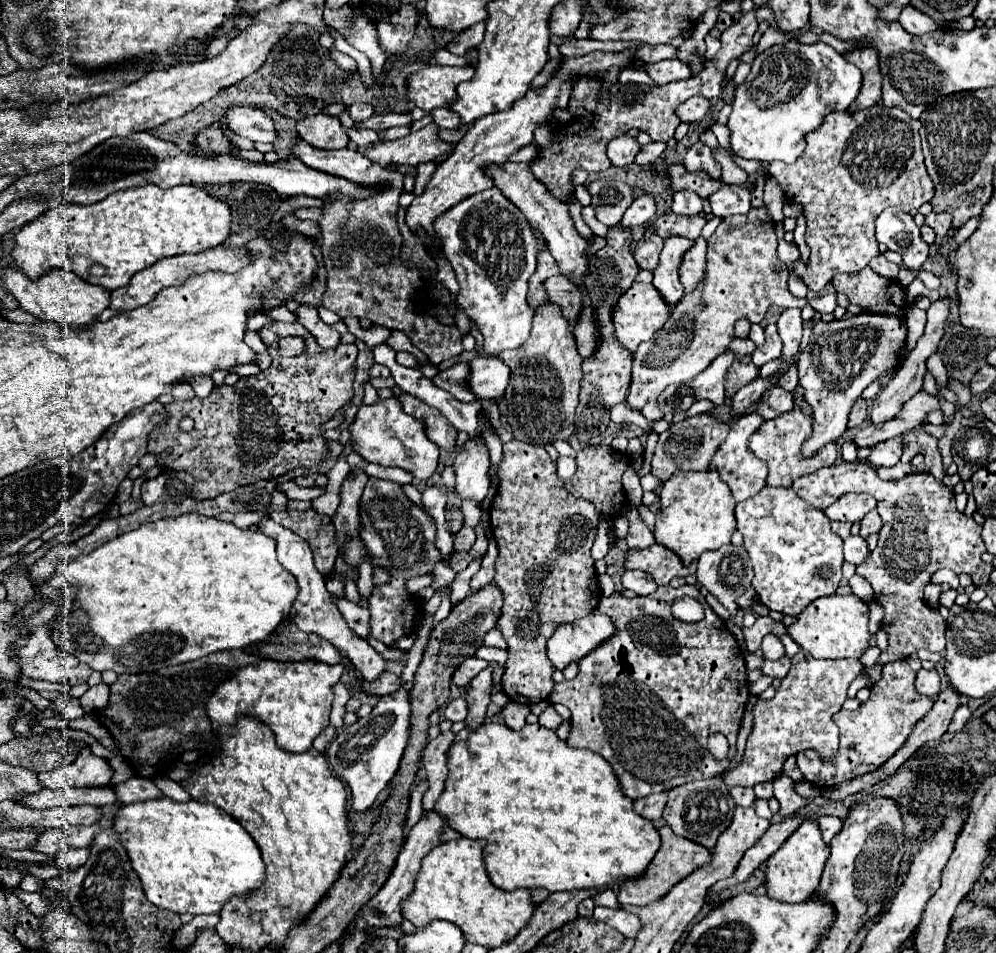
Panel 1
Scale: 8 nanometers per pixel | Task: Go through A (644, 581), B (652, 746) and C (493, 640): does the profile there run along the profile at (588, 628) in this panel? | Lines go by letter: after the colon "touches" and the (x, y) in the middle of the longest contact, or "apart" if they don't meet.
A: apart
B: touches (606, 638)
C: apart

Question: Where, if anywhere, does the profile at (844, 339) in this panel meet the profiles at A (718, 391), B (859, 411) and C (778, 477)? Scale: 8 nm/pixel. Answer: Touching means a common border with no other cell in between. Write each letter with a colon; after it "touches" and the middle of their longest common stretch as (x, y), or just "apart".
A: apart
B: touches (850, 412)
C: touches (810, 438)

